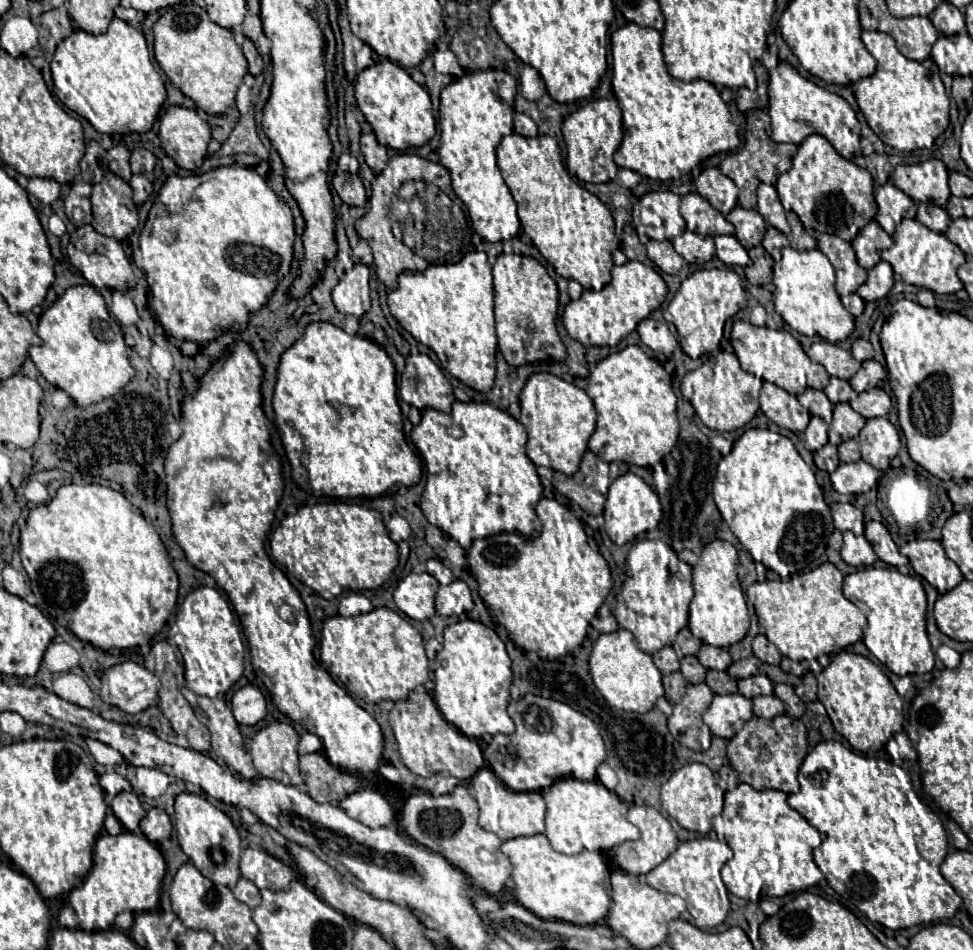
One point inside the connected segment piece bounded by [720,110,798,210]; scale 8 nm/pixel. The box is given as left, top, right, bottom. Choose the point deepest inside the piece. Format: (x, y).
(760, 160)

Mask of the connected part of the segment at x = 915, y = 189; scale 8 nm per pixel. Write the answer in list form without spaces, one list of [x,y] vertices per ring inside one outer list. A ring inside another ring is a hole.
[[[928,160],[912,166],[896,166],[892,182],[914,202],[944,206],[950,198],[948,170],[940,160]]]

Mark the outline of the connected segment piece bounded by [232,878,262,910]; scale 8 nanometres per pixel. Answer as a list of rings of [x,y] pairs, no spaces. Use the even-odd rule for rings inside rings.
[[[240,878],[240,880],[238,880],[238,884],[234,886],[232,894],[234,894],[240,902],[244,902],[246,906],[250,906],[252,910],[254,910],[254,908],[260,904],[260,900],[262,900],[260,890],[258,890],[250,880],[246,880],[246,878]]]

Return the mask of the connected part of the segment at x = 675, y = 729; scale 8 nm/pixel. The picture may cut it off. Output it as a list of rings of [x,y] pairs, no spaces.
[[[690,684],[682,702],[674,706],[674,714],[668,718],[670,734],[686,748],[704,752],[710,748],[712,734],[702,722],[702,714],[714,700],[714,692],[702,684]]]

